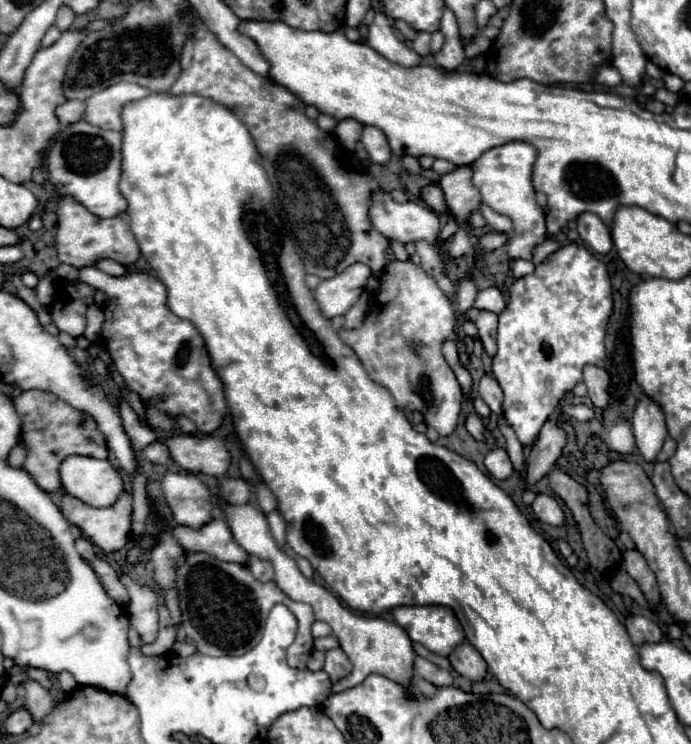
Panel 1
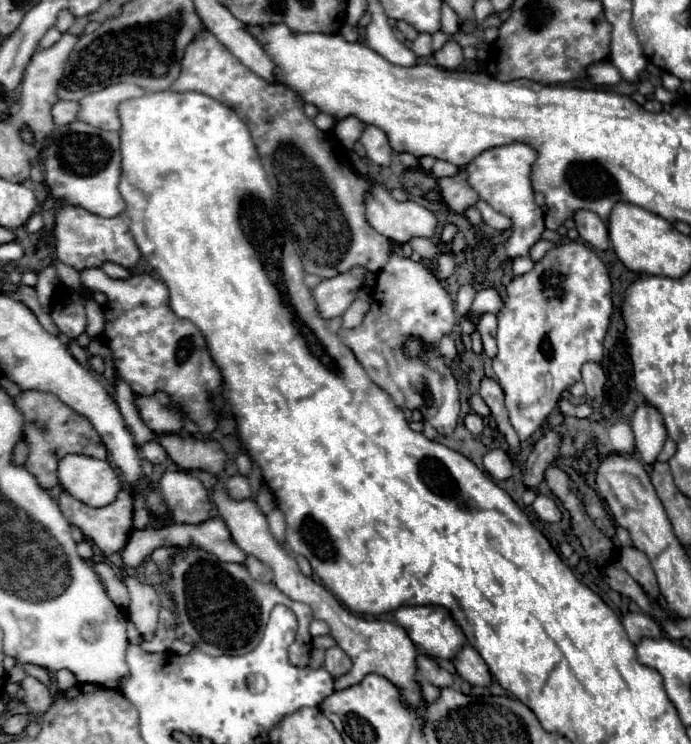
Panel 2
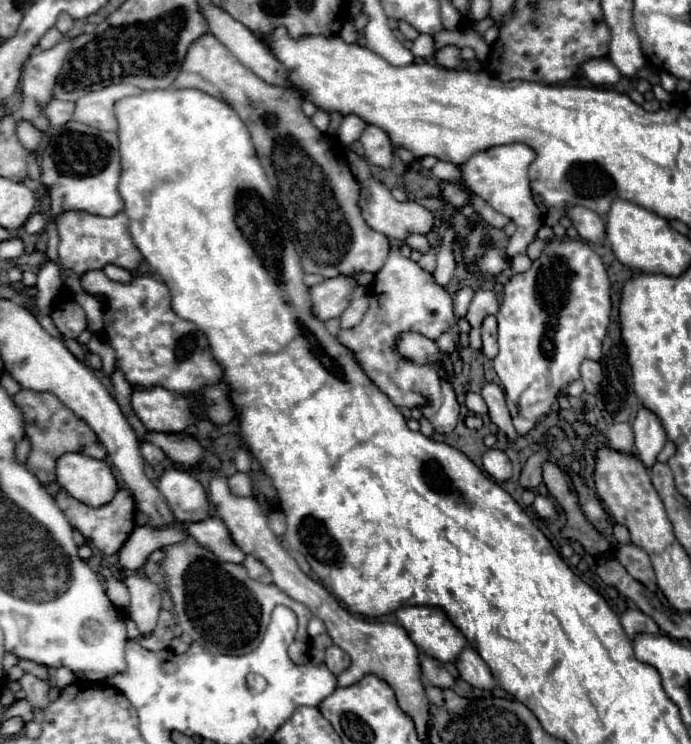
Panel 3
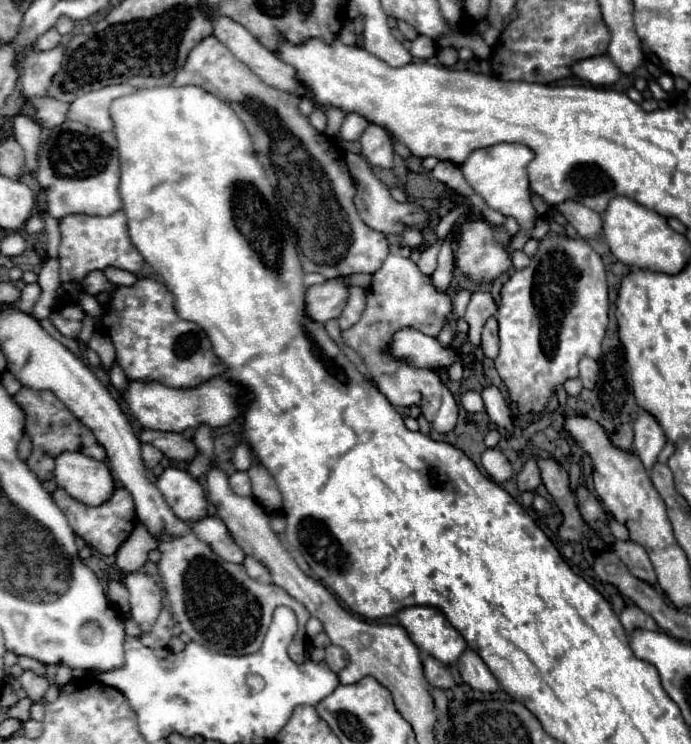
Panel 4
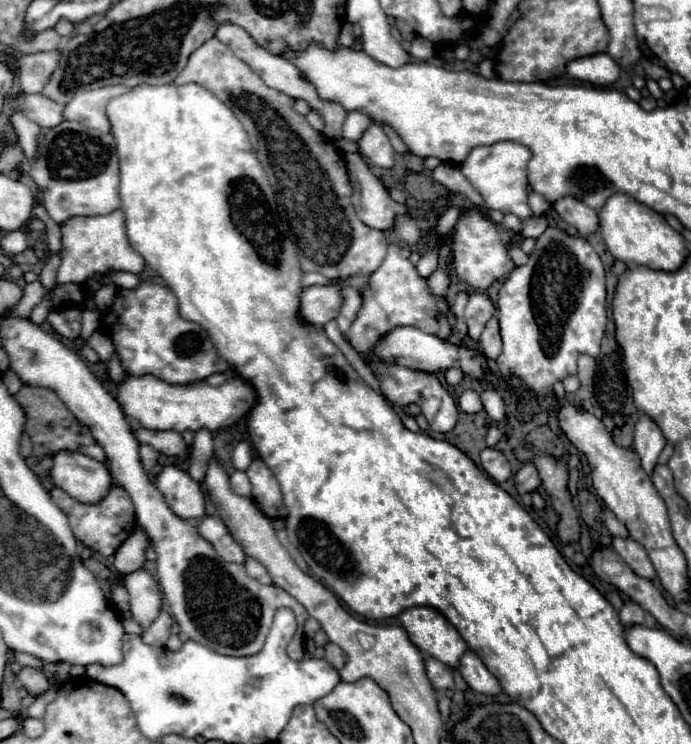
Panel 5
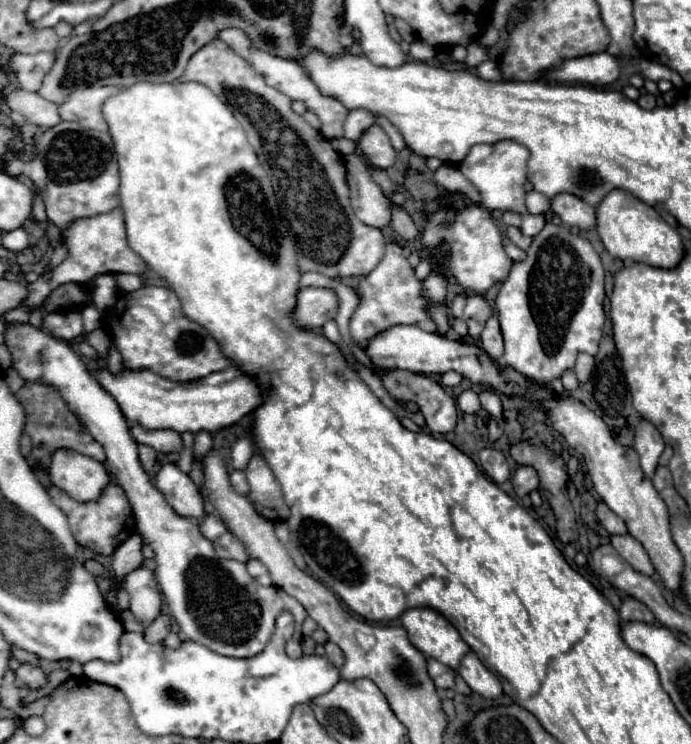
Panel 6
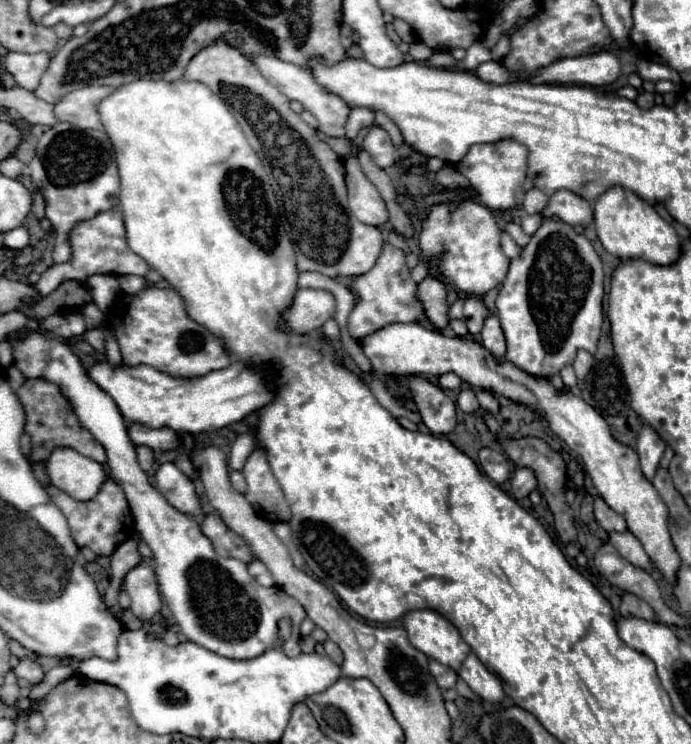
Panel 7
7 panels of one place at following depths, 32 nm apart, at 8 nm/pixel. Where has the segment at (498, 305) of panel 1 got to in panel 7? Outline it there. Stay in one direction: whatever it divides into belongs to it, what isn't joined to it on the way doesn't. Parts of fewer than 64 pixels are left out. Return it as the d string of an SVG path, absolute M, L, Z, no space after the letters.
M474 296L466 298L466 302L464 302L464 322L466 322L470 334L480 332L486 316L488 316L488 310L486 310L486 306L480 298L474 298Z

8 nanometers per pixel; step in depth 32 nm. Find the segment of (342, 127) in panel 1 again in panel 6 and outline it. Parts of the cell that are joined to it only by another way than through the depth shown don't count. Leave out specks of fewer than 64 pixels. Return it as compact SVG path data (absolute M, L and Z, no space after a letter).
M362 108L350 110L350 114L344 122L344 136L348 140L358 140L362 136L362 132L374 124L374 120L376 120L374 114L368 110L362 110Z

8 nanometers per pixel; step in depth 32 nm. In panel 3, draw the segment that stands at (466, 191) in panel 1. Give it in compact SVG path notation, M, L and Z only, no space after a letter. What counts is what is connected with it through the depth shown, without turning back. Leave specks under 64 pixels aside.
M442 182L442 194L454 208L460 208L460 206L470 202L470 194L466 194L464 190L460 190L458 186L448 184L448 182Z

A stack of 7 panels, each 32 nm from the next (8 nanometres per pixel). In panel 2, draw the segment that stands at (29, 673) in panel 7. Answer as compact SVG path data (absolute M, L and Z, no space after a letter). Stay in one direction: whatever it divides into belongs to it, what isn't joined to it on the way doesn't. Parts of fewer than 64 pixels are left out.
M26 676L20 682L20 686L24 690L24 702L28 704L28 708L32 710L34 716L48 710L48 706L52 704L52 698L50 698L50 690L46 684L42 684L40 680L36 680L32 676Z

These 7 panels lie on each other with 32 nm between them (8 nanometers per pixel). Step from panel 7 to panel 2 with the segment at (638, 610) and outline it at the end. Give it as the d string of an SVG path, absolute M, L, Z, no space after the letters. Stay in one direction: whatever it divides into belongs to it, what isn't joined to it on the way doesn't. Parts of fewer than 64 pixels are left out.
M628 612L626 616L622 616L622 624L626 628L626 634L628 638L636 644L640 638L644 636L650 636L650 638L660 638L662 636L662 630L660 626L646 614L640 614L640 612Z

